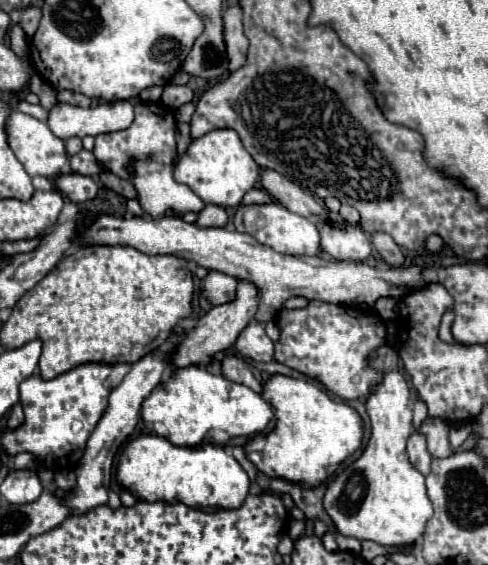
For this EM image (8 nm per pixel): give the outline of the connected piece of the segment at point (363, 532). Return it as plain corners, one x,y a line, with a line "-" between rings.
390,346
378,350
372,366
384,372
384,380
372,390
372,396
366,402
372,436
362,456
328,484
324,510
344,536
372,540
386,548
412,546
424,536
426,524
434,512
426,492
424,474
410,464
406,452
406,440
410,430
414,430
410,390
404,376
398,372
398,354

